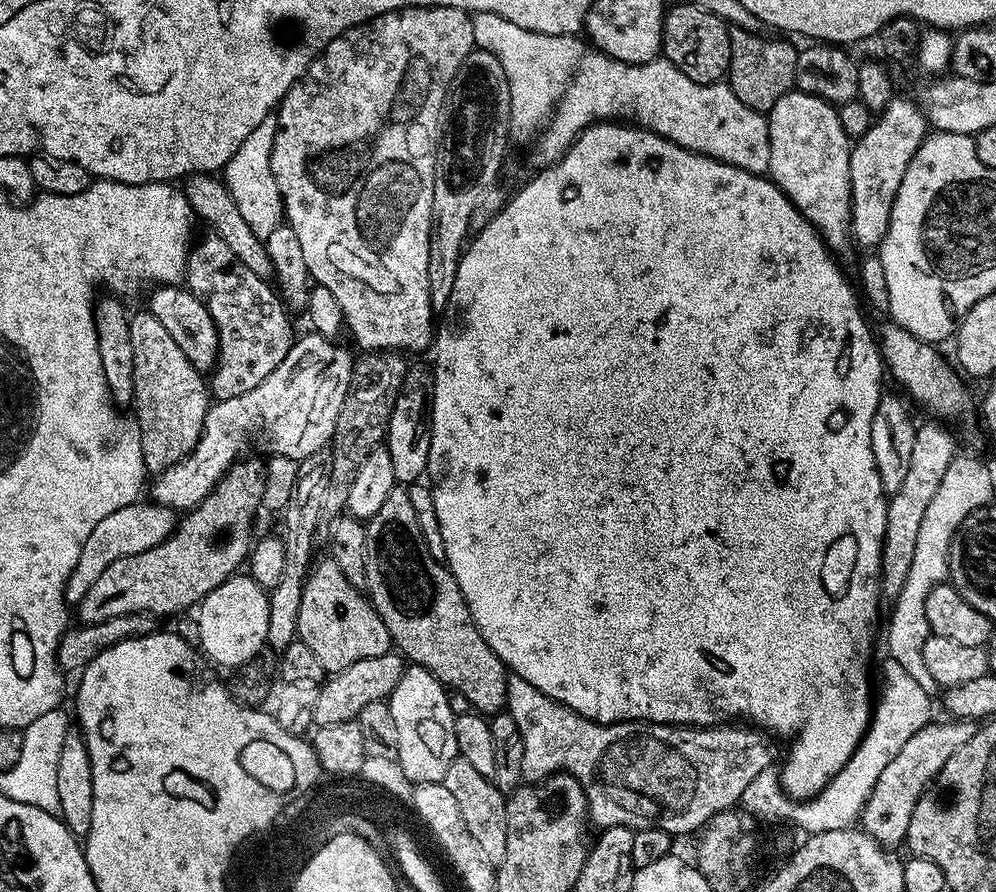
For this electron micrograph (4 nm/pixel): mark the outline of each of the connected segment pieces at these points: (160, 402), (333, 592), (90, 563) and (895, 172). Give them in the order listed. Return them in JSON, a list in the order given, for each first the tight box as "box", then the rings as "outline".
[{"box":[128,310,210,474],"outline":[[[141,310],[137,316],[135,313],[135,315],[129,319],[128,325],[130,326],[130,346],[134,346],[134,409],[136,408],[136,420],[140,423],[138,439],[142,446],[145,469],[147,469],[149,473],[159,474],[165,472],[170,466],[182,462],[196,449],[196,443],[200,441],[200,435],[204,433],[206,414],[210,407],[210,388],[202,373],[200,373],[194,366],[190,366],[190,358],[186,358],[186,354],[182,354],[182,349],[179,348],[178,342],[174,342],[174,338],[170,338],[170,330],[164,329],[162,322],[158,322],[158,318],[154,318],[152,312]]]},{"box":[296,558,393,674],"outline":[[[330,558],[317,559],[304,582],[296,635],[310,646],[328,674],[346,670],[346,666],[354,666],[362,658],[378,658],[393,647],[386,622],[376,613],[372,601],[361,589],[346,582],[346,574]]]},{"box":[64,502,178,606],"outline":[[[137,502],[130,506],[122,506],[122,510],[114,510],[114,514],[102,518],[90,538],[86,538],[86,546],[82,546],[82,554],[78,554],[78,566],[70,574],[64,587],[64,603],[69,606],[79,606],[82,598],[86,598],[86,590],[98,582],[106,566],[118,558],[130,558],[130,554],[142,554],[142,550],[150,550],[158,546],[172,535],[178,523],[178,516],[173,509],[166,508],[155,502]]]},{"box":[850,98,930,230],"outline":[[[894,98],[883,112],[875,117],[870,130],[866,130],[864,137],[853,147],[850,158],[853,229],[883,230],[888,227],[894,198],[906,174],[906,166],[910,166],[910,158],[914,158],[929,128],[930,125],[924,119],[919,104],[912,98]]]}]

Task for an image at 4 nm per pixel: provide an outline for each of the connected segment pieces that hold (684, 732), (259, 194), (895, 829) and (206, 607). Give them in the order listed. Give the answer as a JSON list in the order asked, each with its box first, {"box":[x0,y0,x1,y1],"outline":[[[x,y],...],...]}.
[{"box":[506,675,773,838],"outline":[[[509,675],[506,686],[506,698],[508,703],[506,711],[518,722],[518,730],[522,730],[522,774],[524,780],[535,782],[545,780],[547,776],[555,776],[558,772],[566,772],[573,776],[582,786],[582,790],[588,799],[588,819],[593,825],[597,824],[597,829],[603,830],[610,826],[626,826],[633,830],[642,828],[657,828],[666,830],[673,838],[684,836],[687,832],[699,833],[707,825],[709,820],[713,820],[720,812],[727,812],[735,809],[743,801],[746,794],[746,786],[762,774],[762,770],[773,767],[772,748],[768,745],[769,737],[763,731],[752,726],[717,726],[715,728],[693,728],[691,726],[677,726],[674,724],[649,724],[647,722],[617,722],[614,724],[599,724],[593,720],[587,720],[582,714],[570,710],[564,704],[559,704],[554,698],[542,694],[526,678]]]},{"box":[222,115,284,238],"outline":[[[271,115],[258,122],[254,130],[250,130],[246,142],[238,146],[228,165],[222,169],[222,179],[228,185],[228,192],[234,202],[238,202],[242,218],[246,218],[250,230],[254,230],[254,234],[261,238],[279,228],[284,216],[284,199],[280,197],[278,182],[274,182],[274,170],[270,170],[270,154],[274,150],[275,137],[276,117]]]},{"box":[859,718,977,846],"outline":[[[952,718],[949,724],[936,724],[929,722],[898,754],[894,754],[894,762],[878,774],[878,782],[874,782],[874,790],[870,790],[868,801],[864,803],[864,809],[860,811],[859,827],[868,836],[873,836],[878,843],[885,846],[903,845],[908,838],[910,818],[914,814],[914,806],[918,798],[924,793],[924,789],[931,784],[932,779],[940,773],[946,758],[958,750],[970,738],[974,738],[977,725],[971,719]]]},{"box":[199,574,268,669],"outline":[[[237,574],[223,580],[209,596],[200,601],[199,612],[199,647],[213,665],[239,669],[252,662],[247,660],[254,659],[260,647],[265,647],[268,638],[268,592],[260,588],[251,576]]]}]

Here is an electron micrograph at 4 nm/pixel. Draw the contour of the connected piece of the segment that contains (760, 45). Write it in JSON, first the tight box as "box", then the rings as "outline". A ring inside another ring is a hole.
{"box":[726,27,797,114],"outline":[[[729,27],[730,34],[730,66],[726,83],[734,90],[738,102],[750,106],[750,110],[767,114],[782,98],[782,94],[793,91],[796,83],[797,45],[792,45],[788,38],[775,40],[772,36],[764,36],[760,32],[751,32],[745,28]]]}

